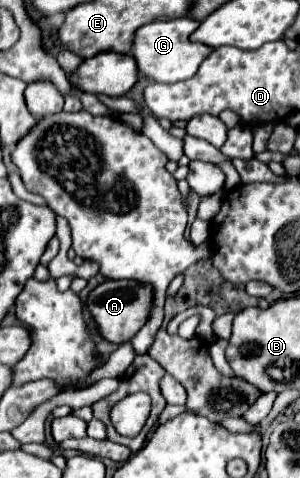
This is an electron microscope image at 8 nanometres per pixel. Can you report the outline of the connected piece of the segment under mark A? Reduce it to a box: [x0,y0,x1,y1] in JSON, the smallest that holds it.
[85,280,153,344]

